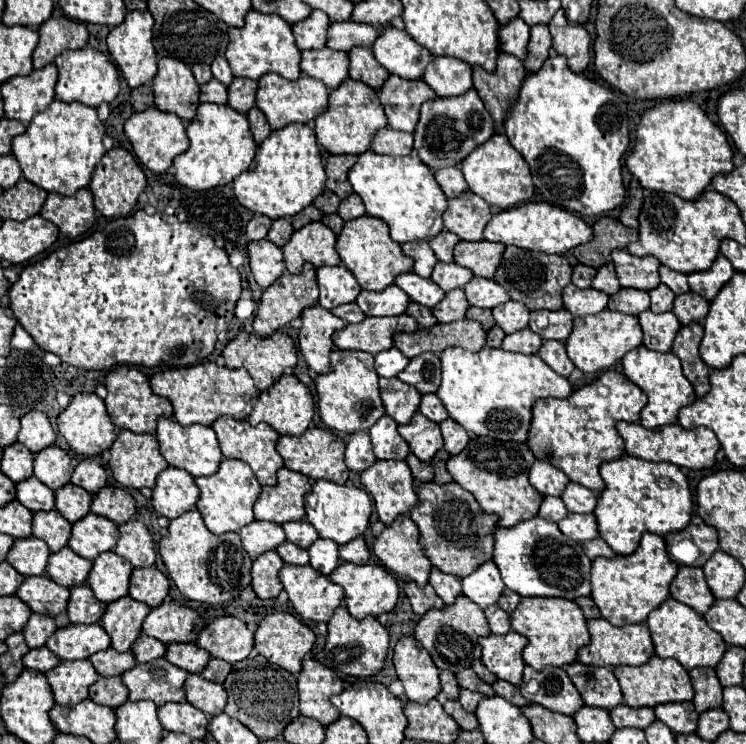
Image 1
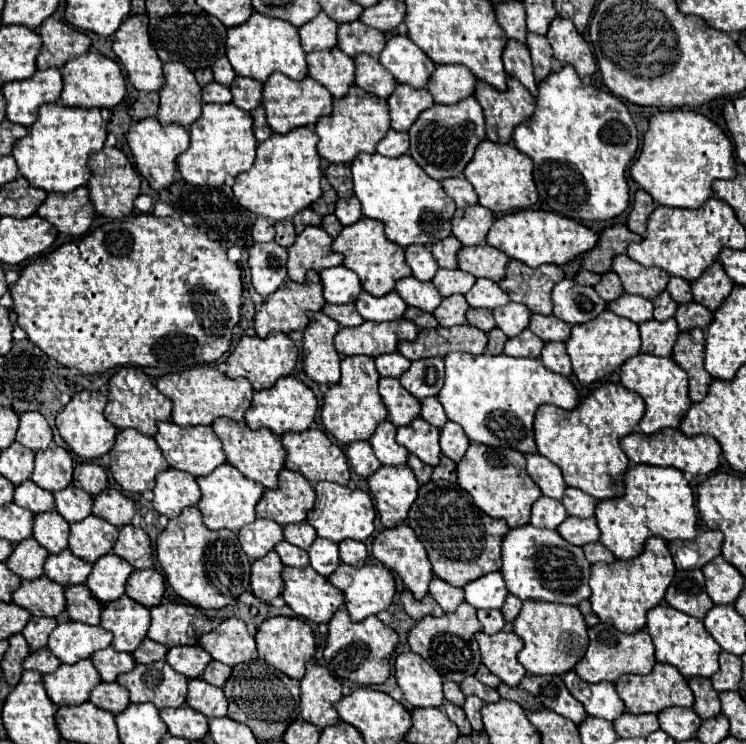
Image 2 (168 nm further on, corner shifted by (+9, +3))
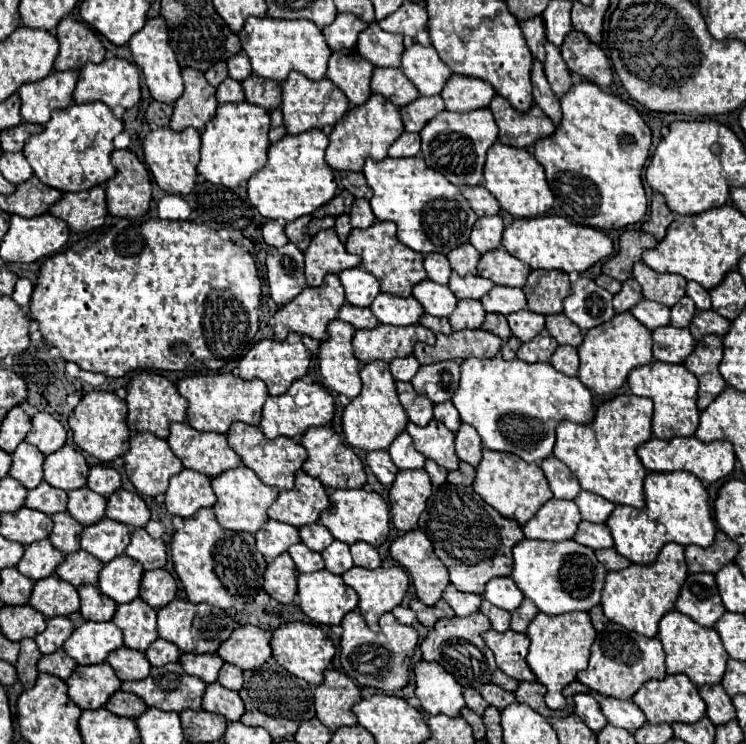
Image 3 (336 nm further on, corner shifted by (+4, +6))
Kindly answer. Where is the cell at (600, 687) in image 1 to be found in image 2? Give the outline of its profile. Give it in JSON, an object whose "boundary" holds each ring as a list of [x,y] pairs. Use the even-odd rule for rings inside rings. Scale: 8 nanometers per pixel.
{"boundary":[[[574,671],[564,673],[564,683],[568,691],[584,705],[586,713],[606,721],[614,721],[624,713],[624,703],[620,701],[612,683],[584,683]]]}

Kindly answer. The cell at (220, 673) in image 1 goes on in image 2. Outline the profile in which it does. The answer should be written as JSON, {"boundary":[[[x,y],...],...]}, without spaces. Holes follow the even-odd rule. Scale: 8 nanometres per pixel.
{"boundary":[[[212,661],[212,663],[208,663],[208,667],[204,669],[202,679],[208,681],[210,685],[222,687],[224,681],[230,677],[230,671],[232,671],[232,669],[230,669],[228,665],[224,665],[224,663],[220,663],[220,661]]]}

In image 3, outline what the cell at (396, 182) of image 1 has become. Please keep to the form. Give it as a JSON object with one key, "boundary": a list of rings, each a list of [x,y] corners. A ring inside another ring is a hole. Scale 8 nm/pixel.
{"boundary":[[[421,156],[385,158],[381,162],[369,160],[365,162],[363,174],[373,188],[373,214],[381,222],[395,222],[399,242],[411,250],[421,254],[449,254],[453,248],[469,242],[477,214],[471,210],[461,188],[453,186],[443,174],[429,168]]]}

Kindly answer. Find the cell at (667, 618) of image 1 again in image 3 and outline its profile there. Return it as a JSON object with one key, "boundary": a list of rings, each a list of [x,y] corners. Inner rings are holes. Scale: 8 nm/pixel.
{"boundary":[[[673,610],[665,614],[659,624],[659,640],[667,654],[667,674],[685,674],[695,686],[703,686],[703,684],[713,686],[721,682],[729,656],[723,650],[719,634],[713,628],[705,628],[685,618],[685,614]]]}

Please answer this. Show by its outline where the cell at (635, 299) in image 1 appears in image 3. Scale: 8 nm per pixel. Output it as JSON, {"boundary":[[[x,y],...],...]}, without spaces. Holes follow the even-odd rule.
{"boundary":[[[641,300],[635,310],[631,312],[637,320],[641,320],[649,330],[657,330],[661,326],[667,326],[671,324],[669,318],[671,318],[671,310],[663,304],[657,304],[657,302],[651,302],[651,300]]]}

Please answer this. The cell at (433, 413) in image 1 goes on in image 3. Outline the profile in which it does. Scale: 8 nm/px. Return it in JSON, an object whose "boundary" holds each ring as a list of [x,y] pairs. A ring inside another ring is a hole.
{"boundary":[[[443,402],[443,404],[435,404],[435,420],[443,422],[451,432],[457,432],[461,428],[461,420],[457,414],[457,408],[451,402]]]}

